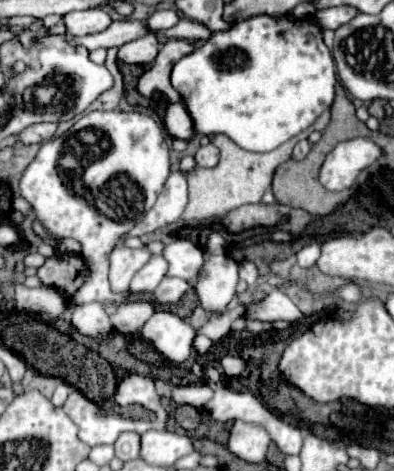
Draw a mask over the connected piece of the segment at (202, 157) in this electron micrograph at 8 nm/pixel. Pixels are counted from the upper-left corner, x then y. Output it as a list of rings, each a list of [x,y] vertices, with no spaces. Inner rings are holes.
[[[212,143],[200,147],[200,149],[196,151],[196,155],[194,155],[194,159],[196,159],[196,163],[198,163],[200,167],[214,167],[214,165],[218,163],[218,157],[220,157],[220,151],[218,151],[218,147],[212,145]]]

